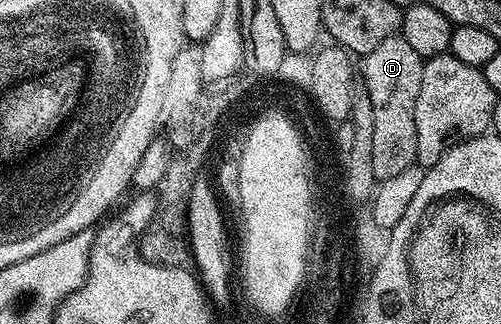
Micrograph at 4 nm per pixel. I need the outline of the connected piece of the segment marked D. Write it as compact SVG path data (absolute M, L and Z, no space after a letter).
M395 35L384 39L376 51L365 54L360 61L360 73L366 94L372 99L372 115L376 115L376 132L372 135L372 171L379 182L400 175L418 160L416 155L416 95L420 95L420 79L424 59L412 51L412 46Z

